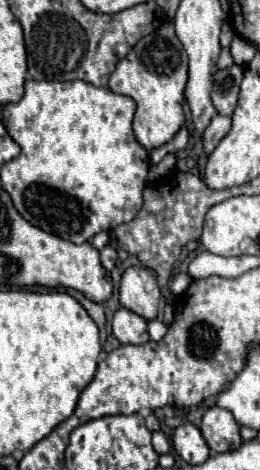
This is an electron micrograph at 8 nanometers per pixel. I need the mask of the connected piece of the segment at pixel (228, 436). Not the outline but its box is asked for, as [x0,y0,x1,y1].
[200,405,242,453]

